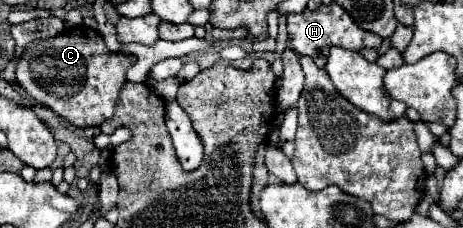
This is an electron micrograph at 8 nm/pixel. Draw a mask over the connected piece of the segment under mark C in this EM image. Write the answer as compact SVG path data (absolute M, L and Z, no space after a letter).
M80 26L48 40L30 42L24 48L22 58L16 66L16 80L36 102L50 106L50 110L54 110L58 116L68 120L72 126L86 128L86 126L100 126L104 120L112 116L114 104L118 100L118 92L126 82L126 68L128 68L126 54L124 56L112 54L98 32Z

